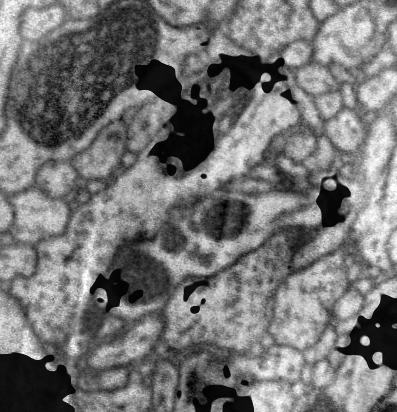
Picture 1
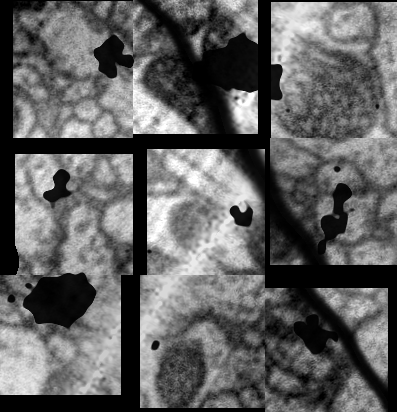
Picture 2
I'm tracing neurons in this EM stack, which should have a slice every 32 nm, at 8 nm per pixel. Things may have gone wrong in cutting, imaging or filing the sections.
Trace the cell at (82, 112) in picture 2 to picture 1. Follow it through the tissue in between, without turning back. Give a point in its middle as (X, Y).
(328, 105)

